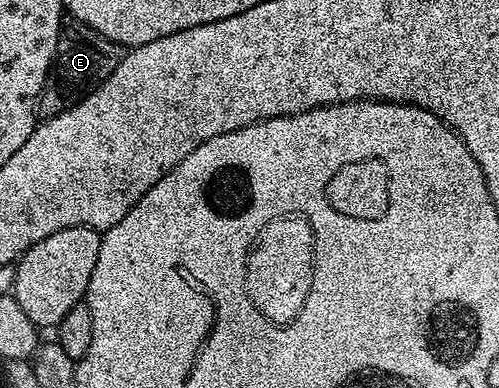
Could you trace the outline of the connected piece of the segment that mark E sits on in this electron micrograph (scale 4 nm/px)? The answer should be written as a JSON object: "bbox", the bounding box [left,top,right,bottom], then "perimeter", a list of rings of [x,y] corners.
{"bbox":[37,21,124,118],"perimeter":[[[68,21],[57,40],[55,59],[51,61],[51,71],[47,73],[47,82],[37,103],[38,113],[43,118],[51,118],[81,101],[111,75],[117,64],[121,64],[124,53],[124,47],[101,36],[83,22]]]}

